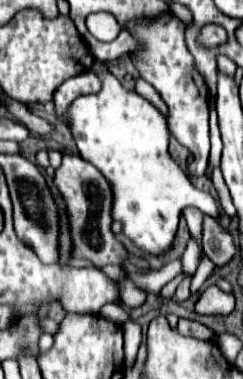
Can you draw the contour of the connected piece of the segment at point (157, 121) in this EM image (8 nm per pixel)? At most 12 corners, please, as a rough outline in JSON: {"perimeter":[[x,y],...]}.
{"perimeter":[[112,73],[70,105],[80,157],[146,255],[216,199],[168,153],[166,119]]}

